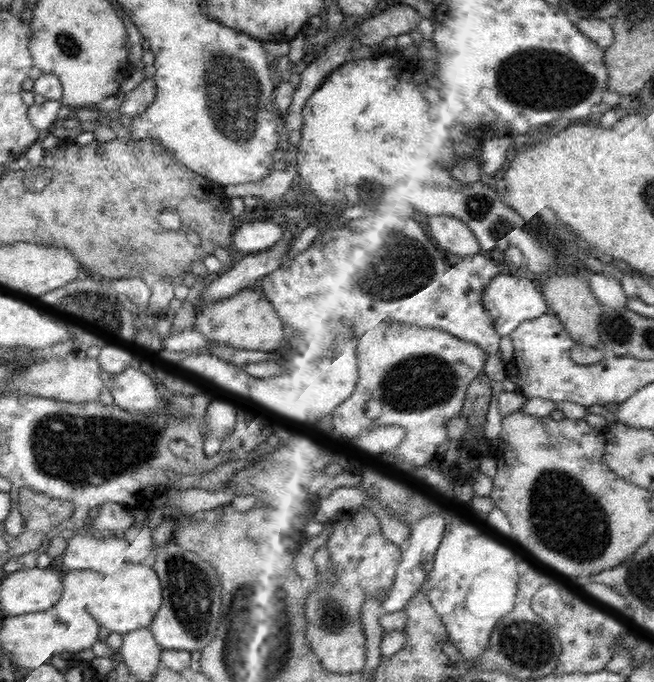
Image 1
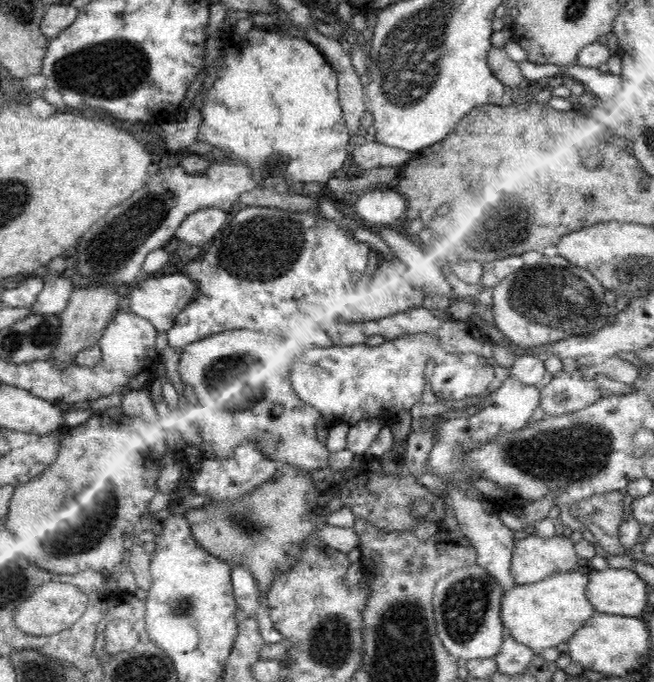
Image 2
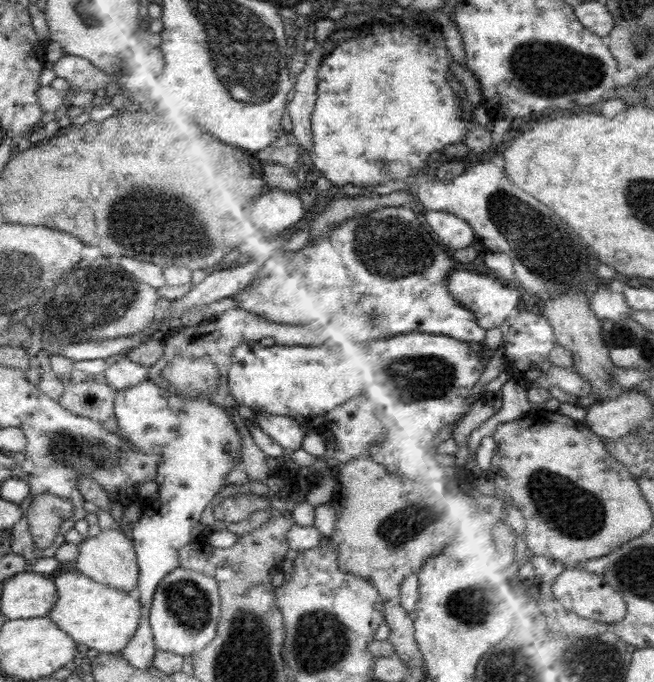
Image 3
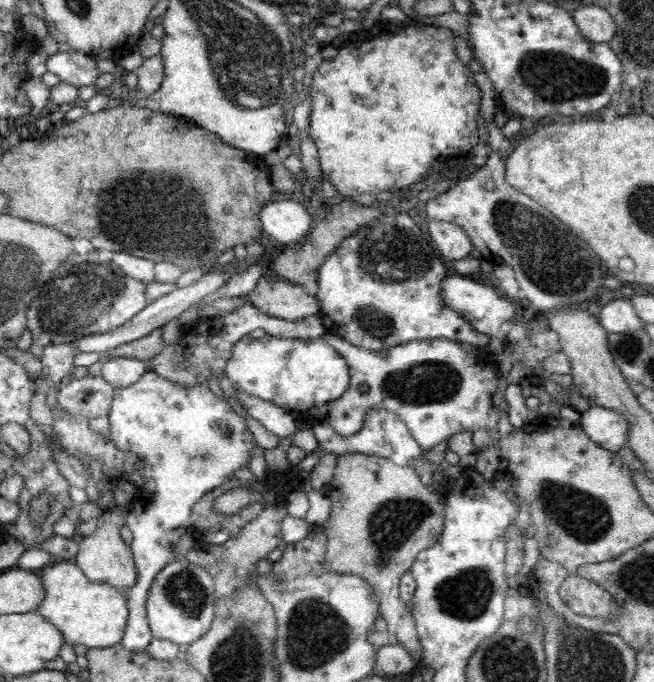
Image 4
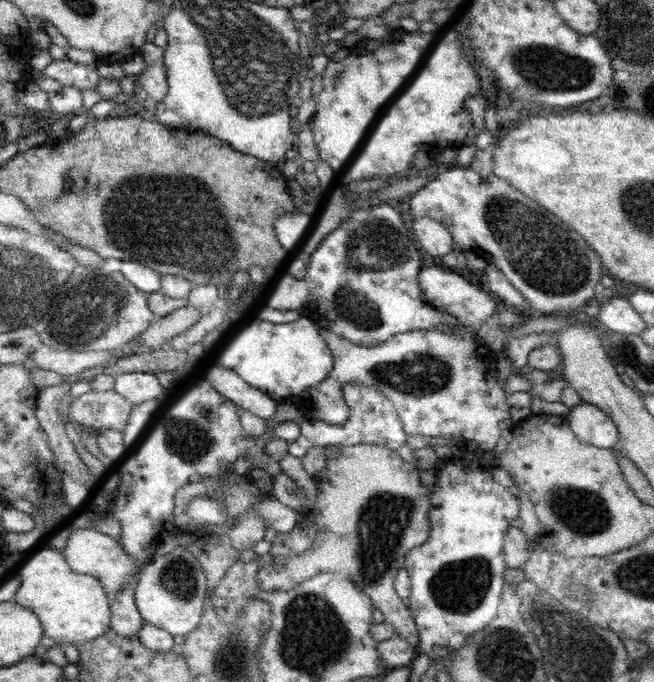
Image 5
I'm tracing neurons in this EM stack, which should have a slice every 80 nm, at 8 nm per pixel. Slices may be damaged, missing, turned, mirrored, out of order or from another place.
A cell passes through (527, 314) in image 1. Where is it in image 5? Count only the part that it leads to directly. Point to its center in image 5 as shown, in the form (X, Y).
(448, 293)

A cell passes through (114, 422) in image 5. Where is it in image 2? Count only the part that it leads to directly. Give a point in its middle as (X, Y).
(568, 392)

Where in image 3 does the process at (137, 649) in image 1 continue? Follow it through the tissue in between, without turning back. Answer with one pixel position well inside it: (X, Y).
(198, 443)

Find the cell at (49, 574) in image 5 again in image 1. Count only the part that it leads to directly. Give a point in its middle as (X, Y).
(122, 597)

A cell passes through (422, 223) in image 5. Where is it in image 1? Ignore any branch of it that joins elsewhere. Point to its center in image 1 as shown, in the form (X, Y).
(447, 234)

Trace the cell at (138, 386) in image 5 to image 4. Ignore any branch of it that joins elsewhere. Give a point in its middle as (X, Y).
(121, 373)

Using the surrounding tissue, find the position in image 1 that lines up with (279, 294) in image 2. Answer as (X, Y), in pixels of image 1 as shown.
(367, 314)

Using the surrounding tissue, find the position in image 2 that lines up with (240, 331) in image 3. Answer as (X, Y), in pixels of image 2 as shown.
(410, 330)

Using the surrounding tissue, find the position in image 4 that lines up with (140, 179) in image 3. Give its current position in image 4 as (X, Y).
(136, 173)

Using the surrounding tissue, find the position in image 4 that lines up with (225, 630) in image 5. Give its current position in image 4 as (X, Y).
(229, 633)

